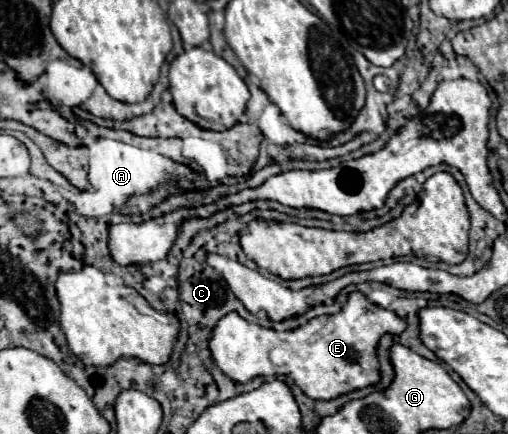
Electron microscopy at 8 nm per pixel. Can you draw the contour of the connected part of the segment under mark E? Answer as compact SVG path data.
M353 292L339 314L317 316L289 332L251 324L231 312L217 322L209 348L217 366L235 382L249 382L255 376L291 376L309 398L333 400L377 384L381 380L377 344L381 336L401 334L405 328L405 320L395 312L369 302L361 292Z

